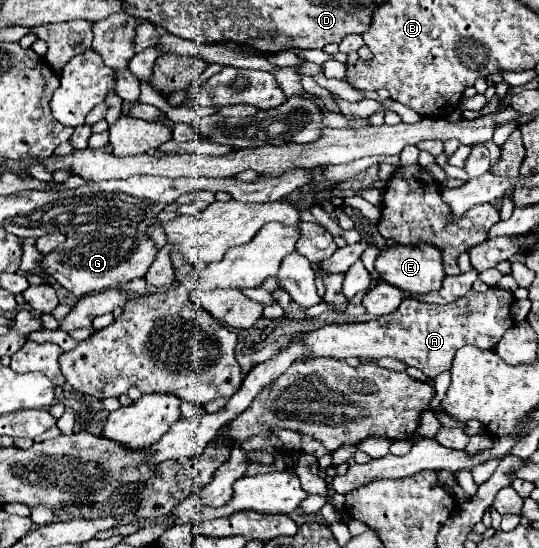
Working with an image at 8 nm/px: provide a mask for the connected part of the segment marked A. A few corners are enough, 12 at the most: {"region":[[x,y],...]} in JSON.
{"region":[[513,293],[307,333],[313,357],[393,357],[433,379],[463,345],[495,349]]}

